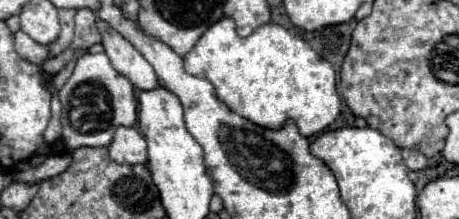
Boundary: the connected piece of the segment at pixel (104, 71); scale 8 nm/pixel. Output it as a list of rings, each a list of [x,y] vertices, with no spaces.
[[[85,53],[79,57],[73,75],[59,91],[61,99],[61,125],[63,125],[63,141],[69,149],[79,147],[107,147],[111,141],[105,139],[107,129],[115,127],[131,127],[137,121],[137,101],[135,89],[127,77],[117,73],[105,53]]]

